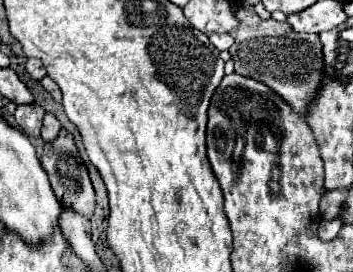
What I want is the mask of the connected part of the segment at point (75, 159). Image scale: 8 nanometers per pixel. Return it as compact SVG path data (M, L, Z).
M61 130L59 136L57 136L53 142L45 142L45 144L43 144L41 166L43 166L43 170L49 174L51 186L53 186L53 190L55 190L57 198L63 202L63 206L75 210L77 214L81 214L81 216L85 216L85 218L91 218L93 212L95 212L95 190L93 190L93 184L91 184L87 166L85 166L83 160L79 158L79 152L73 152L73 150L77 150L77 146L75 146L75 142L73 142L71 132Z

